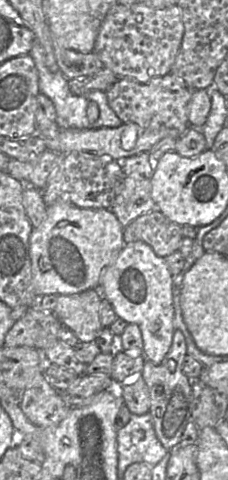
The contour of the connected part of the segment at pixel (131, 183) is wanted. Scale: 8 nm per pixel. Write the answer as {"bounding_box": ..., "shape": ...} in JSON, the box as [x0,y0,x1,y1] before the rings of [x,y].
{"bounding_box":[110,176,154,227],"shape":[[[136,176],[124,177],[110,208],[123,227],[154,209],[150,179]]]}

